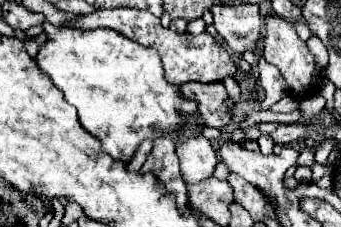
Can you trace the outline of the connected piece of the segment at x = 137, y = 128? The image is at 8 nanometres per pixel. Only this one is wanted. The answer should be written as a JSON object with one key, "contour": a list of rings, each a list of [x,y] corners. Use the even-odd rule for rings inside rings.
{"contour":[[[50,22],[42,25],[48,42],[36,56],[40,70],[56,82],[66,102],[78,110],[82,128],[96,136],[102,142],[102,150],[114,160],[130,162],[146,138],[162,138],[172,132],[180,142],[188,142],[200,136],[200,124],[204,122],[194,116],[198,102],[184,98],[178,86],[164,78],[162,62],[154,48],[144,48],[114,30],[56,28]]]}

